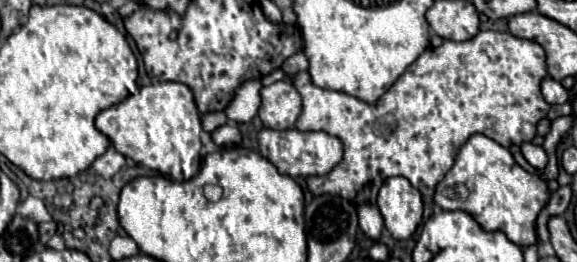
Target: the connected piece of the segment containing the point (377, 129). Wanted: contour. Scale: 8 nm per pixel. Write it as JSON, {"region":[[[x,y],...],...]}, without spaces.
{"region":[[[482,30],[482,32],[478,32],[474,38],[470,38],[470,40],[466,40],[466,42],[444,40],[442,46],[438,46],[438,48],[428,48],[414,64],[408,66],[408,70],[392,84],[392,88],[386,90],[386,94],[384,94],[378,102],[374,102],[374,104],[366,104],[366,102],[362,102],[362,100],[358,100],[358,98],[354,98],[354,96],[348,96],[348,94],[344,94],[344,92],[332,92],[332,90],[318,88],[318,86],[312,84],[310,74],[308,74],[306,70],[304,70],[302,74],[292,76],[292,84],[296,86],[296,90],[298,90],[300,96],[302,96],[302,114],[300,114],[298,120],[296,120],[296,128],[298,128],[298,130],[324,130],[324,132],[328,132],[328,134],[340,138],[340,142],[344,144],[344,156],[342,156],[342,160],[340,160],[338,166],[334,166],[334,168],[332,168],[328,174],[324,174],[324,176],[308,178],[308,188],[310,188],[310,192],[312,192],[314,196],[320,196],[320,194],[338,194],[338,196],[342,196],[342,198],[346,198],[346,200],[358,204],[358,206],[360,206],[360,204],[374,204],[374,202],[376,202],[376,194],[378,194],[378,190],[380,190],[380,186],[382,186],[382,182],[384,182],[386,178],[404,176],[404,178],[410,180],[410,184],[412,184],[414,188],[418,188],[418,190],[422,192],[422,196],[434,196],[436,184],[438,184],[438,182],[446,176],[446,172],[452,168],[454,158],[456,158],[460,146],[462,146],[472,134],[480,132],[480,134],[484,134],[484,136],[496,140],[496,142],[502,144],[504,148],[520,146],[520,144],[524,144],[524,142],[532,142],[534,136],[536,136],[536,124],[538,124],[538,120],[544,118],[544,116],[548,114],[548,110],[550,110],[550,104],[544,100],[544,96],[542,96],[542,92],[540,92],[540,82],[542,82],[542,80],[546,78],[546,74],[548,74],[548,72],[546,72],[546,62],[544,62],[544,60],[546,60],[544,48],[542,48],[540,44],[532,42],[532,40],[516,38],[516,36],[508,34],[508,32]]]}

